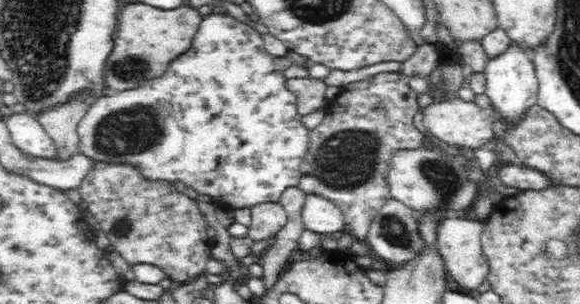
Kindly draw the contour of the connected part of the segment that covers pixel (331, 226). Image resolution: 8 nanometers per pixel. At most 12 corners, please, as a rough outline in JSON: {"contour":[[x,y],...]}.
{"contour":[[306,195],[304,228],[340,235],[347,227],[340,207]]}

